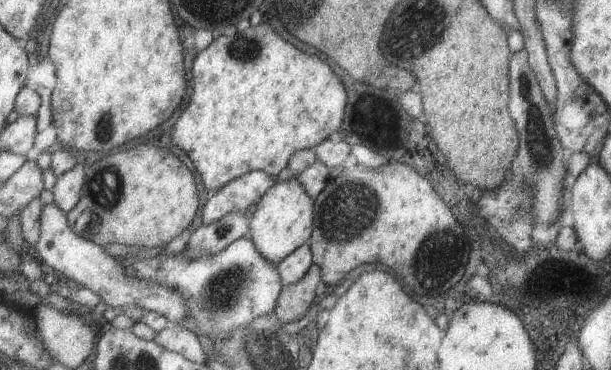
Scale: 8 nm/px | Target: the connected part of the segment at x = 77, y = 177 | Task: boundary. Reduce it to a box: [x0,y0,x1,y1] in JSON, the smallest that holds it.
[52,164,87,212]

